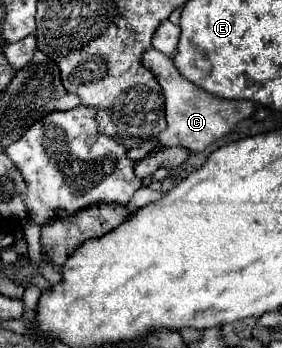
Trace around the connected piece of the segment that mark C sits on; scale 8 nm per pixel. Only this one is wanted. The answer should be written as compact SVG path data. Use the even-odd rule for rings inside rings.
M150 48L144 56L142 56L142 64L148 66L158 84L162 86L164 92L164 108L166 108L166 130L150 142L144 142L140 148L130 148L128 150L128 158L132 160L140 160L144 156L148 156L156 146L182 146L190 152L202 152L206 146L210 146L214 140L222 138L224 134L228 134L240 120L244 120L256 106L254 102L248 100L220 100L208 92L204 92L202 88L194 86L192 82L188 82L178 68L174 66L174 60L166 54L160 54L158 50Z

